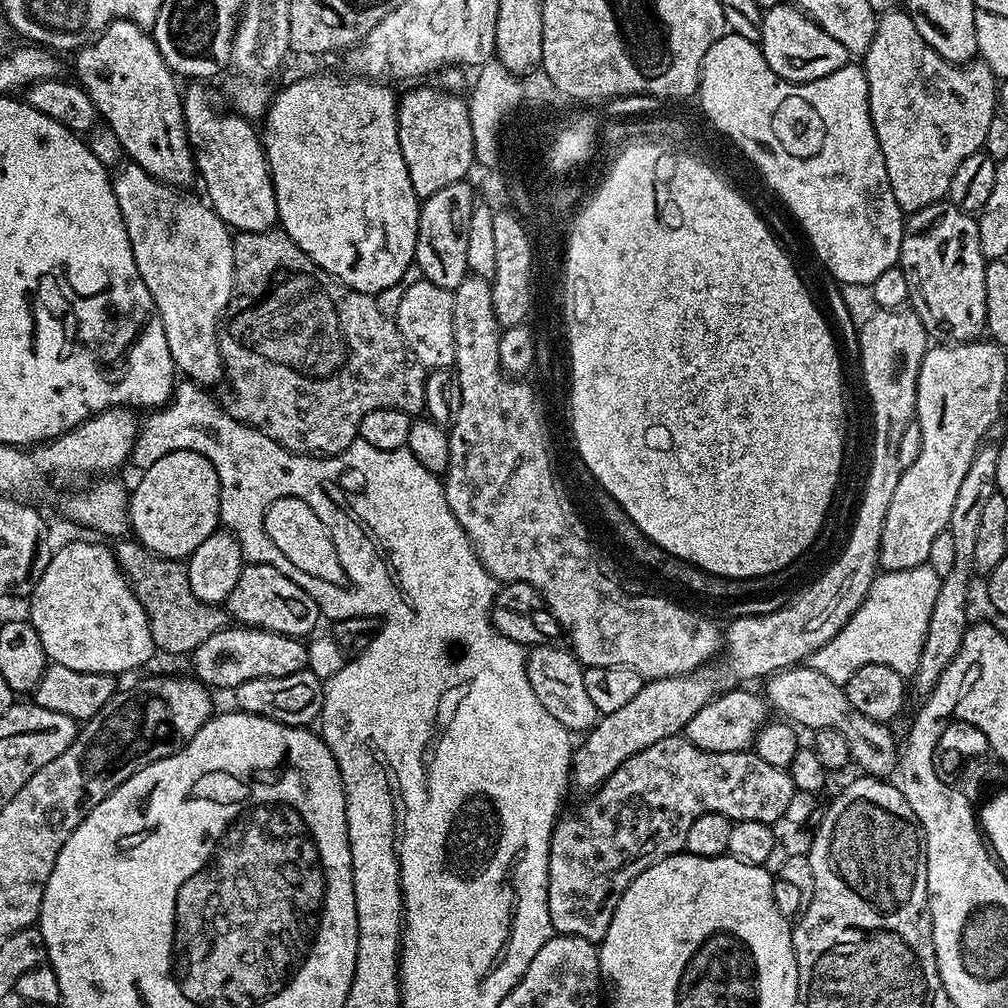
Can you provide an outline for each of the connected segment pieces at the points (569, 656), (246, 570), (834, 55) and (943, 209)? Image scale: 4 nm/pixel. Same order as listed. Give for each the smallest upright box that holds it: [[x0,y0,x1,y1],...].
[[524,644,602,733],[226,562,322,638],[758,2,850,84],[898,202,986,344]]

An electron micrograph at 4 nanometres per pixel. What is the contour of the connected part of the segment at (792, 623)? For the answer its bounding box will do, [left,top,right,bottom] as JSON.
[722,512,886,680]

